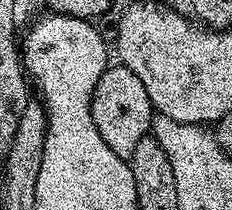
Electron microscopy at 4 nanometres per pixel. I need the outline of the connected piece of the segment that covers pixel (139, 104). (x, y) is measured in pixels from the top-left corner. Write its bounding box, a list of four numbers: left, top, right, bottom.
[89,64,155,160]

